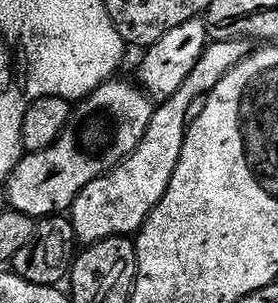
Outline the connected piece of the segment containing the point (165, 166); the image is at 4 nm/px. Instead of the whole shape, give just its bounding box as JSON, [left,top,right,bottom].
[68,42,244,245]

